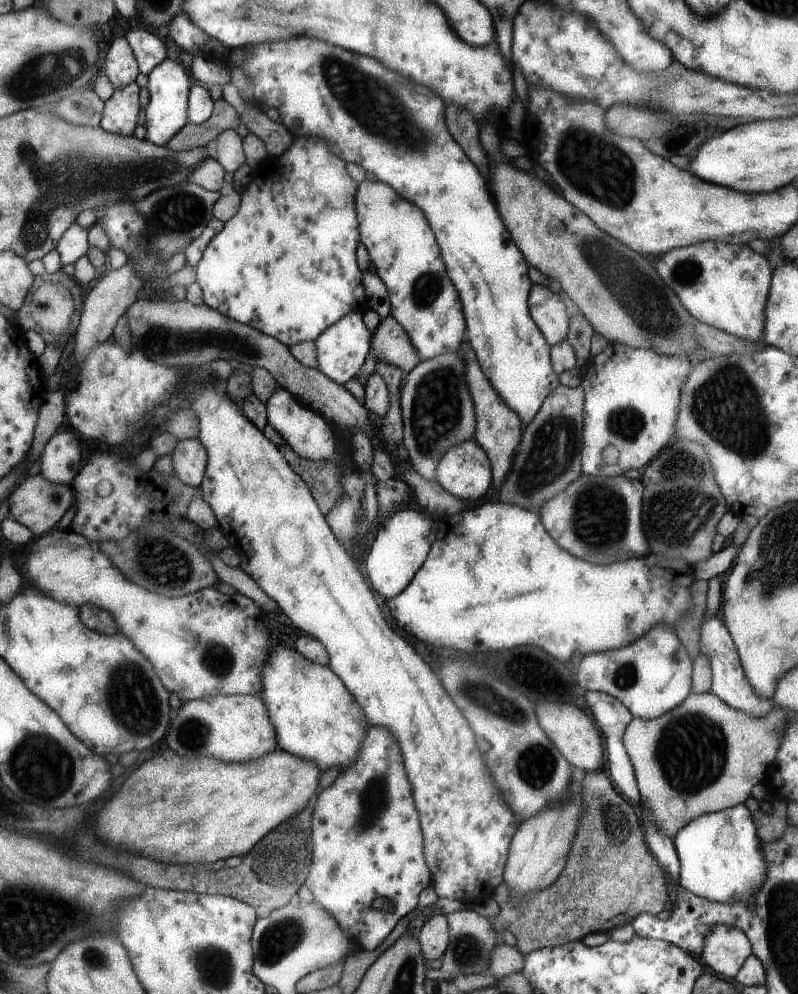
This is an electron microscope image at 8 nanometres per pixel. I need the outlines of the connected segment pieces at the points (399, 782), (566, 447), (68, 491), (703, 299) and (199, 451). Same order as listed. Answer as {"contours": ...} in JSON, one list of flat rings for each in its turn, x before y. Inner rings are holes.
{"contours":[[[371,725,366,733,365,741,362,742,361,753,358,758,346,768,340,770,333,784,318,792,318,795,313,799,314,816,312,816,312,830,314,832,314,860,313,866,310,868,310,876,306,880,307,888,312,892,315,902,326,908,341,924,342,930,346,930,352,938,352,944,359,950,376,950,384,939,392,932,392,929,401,918,412,913,418,906,418,896,420,892,432,885,433,876,429,868,429,864,425,860,425,836,421,828,421,814,417,810,417,804,413,798,413,787,410,784,409,776,406,774,404,758,402,758,401,747,398,746,398,738,394,738,394,734,384,728,384,726],[376,898,386,898,393,906,393,911,383,911,374,909,372,902]],[[560,384,546,398,534,422,525,427,514,458,513,469,501,487,500,502,517,505,538,513,552,498,560,495,580,477,580,450,582,449,582,404,584,388,568,388]],[[39,473,36,476,28,476,26,480,11,496,11,513,21,524,28,526,36,538,49,534,52,528,59,526,60,521,75,505,74,498,77,492,70,483,56,483]],[[694,244,672,249,662,257,658,257,655,264,657,274,665,284,678,296,686,311,698,321,717,327,719,330,742,338,742,340,762,340,762,332,766,330,766,302,769,300,769,290,773,280,773,270,770,260,758,252,754,252,748,245]],[[198,438,178,442,171,458,175,476,184,485,199,488,205,481,205,471,208,469,208,452]]]}

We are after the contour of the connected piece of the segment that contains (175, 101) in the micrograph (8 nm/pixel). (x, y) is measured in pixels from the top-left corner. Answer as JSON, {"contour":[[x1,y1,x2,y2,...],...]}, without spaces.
{"contour":[[168,58,147,76,150,103,144,110,146,120,142,123,145,127,142,140,157,146,165,146,186,126,186,122,189,120,186,118,186,102,189,102,190,76,186,74,186,70,180,64,176,64,176,60,172,61]]}

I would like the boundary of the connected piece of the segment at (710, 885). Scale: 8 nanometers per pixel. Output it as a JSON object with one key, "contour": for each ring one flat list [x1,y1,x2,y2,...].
{"contour":[[740,803,715,813,702,814,690,820,674,836,673,843,680,859,680,888,722,904,744,900,754,906,752,896,764,886,768,864,749,806]]}

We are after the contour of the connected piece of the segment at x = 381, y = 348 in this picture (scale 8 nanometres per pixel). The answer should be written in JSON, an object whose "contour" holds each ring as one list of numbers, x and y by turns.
{"contour":[[391,315,382,319,372,334,373,345,369,354,375,361,396,366,406,373,415,369,421,362,405,328]]}

